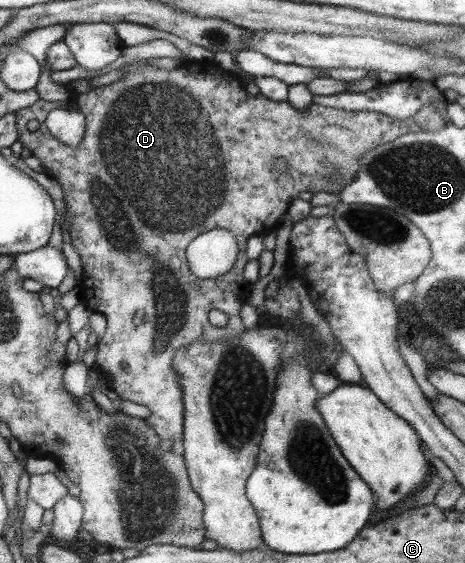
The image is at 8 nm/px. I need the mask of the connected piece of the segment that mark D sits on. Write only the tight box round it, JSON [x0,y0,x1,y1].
[17,60,447,440]

